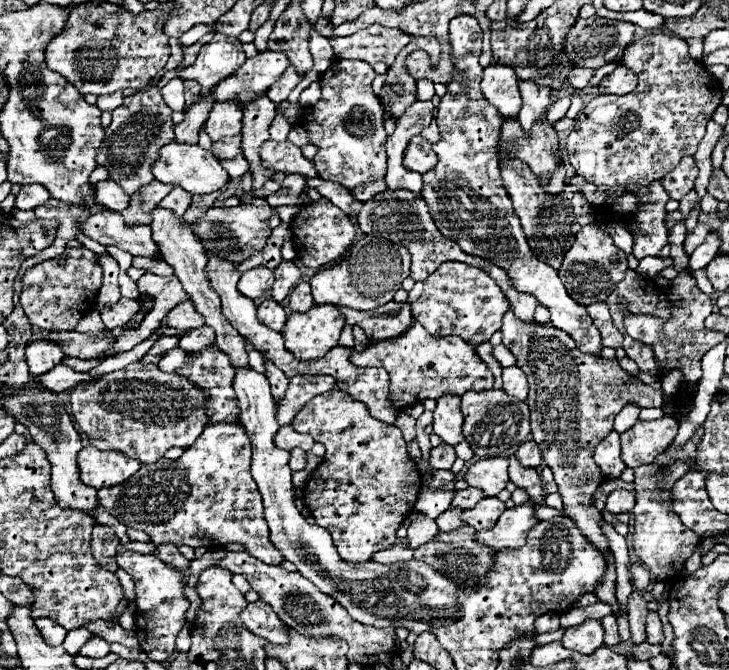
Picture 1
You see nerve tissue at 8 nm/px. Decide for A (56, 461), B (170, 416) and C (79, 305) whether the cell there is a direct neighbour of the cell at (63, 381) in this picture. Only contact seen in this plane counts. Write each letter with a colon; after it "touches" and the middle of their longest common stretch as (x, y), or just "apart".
A: touches (50, 390)
B: touches (83, 382)
C: apart

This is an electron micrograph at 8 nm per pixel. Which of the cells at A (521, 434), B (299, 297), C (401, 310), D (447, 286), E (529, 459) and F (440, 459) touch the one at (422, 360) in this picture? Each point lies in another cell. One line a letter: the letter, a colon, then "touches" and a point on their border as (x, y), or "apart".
A: touches (476, 390)
B: apart
C: touches (395, 335)
D: touches (443, 336)
E: apart
F: apart

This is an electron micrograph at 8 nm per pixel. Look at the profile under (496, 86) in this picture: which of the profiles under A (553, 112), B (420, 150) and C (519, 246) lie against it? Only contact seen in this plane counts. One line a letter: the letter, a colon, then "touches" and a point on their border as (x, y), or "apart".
A: apart
B: apart
C: touches (486, 98)

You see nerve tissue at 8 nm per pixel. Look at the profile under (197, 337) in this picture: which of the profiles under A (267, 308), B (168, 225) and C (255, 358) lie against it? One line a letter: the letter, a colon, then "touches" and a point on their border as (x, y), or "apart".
A: apart
B: touches (213, 330)
C: apart

